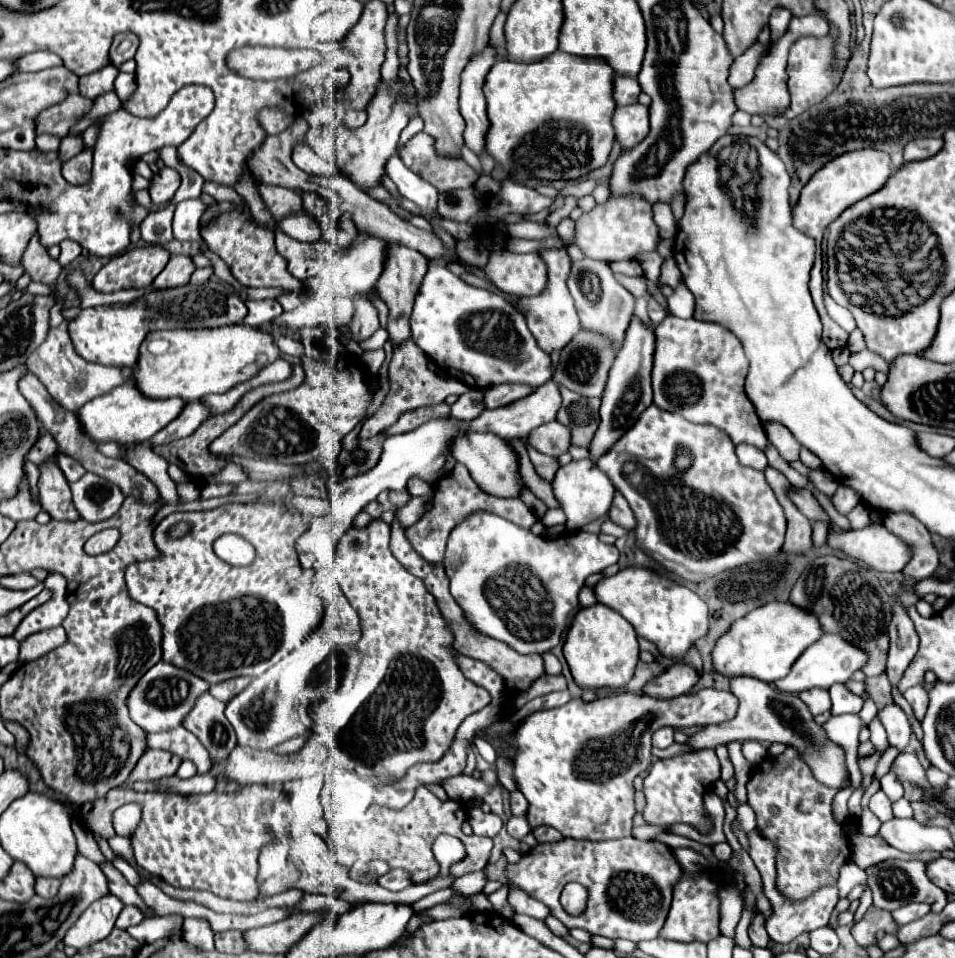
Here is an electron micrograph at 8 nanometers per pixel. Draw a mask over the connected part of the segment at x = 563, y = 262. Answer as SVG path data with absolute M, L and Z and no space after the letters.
M541 248L539 250L539 256L543 258L543 262L547 264L547 286L541 294L537 296L525 296L525 298L519 298L519 308L523 310L523 316L527 320L527 326L529 330L533 332L533 336L537 338L539 346L545 350L545 352L551 352L551 350L561 350L577 332L579 332L579 318L577 318L577 310L571 302L571 294L565 286L565 280L567 280L567 274L571 270L571 258L567 254L567 248Z

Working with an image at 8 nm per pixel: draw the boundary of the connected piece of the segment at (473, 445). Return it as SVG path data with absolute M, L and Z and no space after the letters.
M467 432L467 434L459 434L459 438L453 438L449 446L451 446L453 458L469 468L471 476L481 486L481 490L487 490L489 494L495 494L495 496L507 496L507 498L519 496L525 484L521 482L521 476L519 476L517 456L505 440L501 440L495 434L481 434L481 432L469 434Z

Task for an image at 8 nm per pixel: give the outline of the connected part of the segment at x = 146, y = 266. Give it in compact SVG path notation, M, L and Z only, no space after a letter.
M145 246L123 252L105 264L93 278L97 292L117 292L127 288L147 288L165 268L169 252L161 246Z

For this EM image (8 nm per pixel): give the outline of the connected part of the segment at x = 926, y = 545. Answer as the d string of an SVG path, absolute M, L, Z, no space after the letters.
M889 512L883 516L883 526L909 546L911 560L903 568L903 574L915 576L917 580L929 578L939 566L939 552L933 546L931 534L925 532L925 526L917 518L911 518L911 514Z

